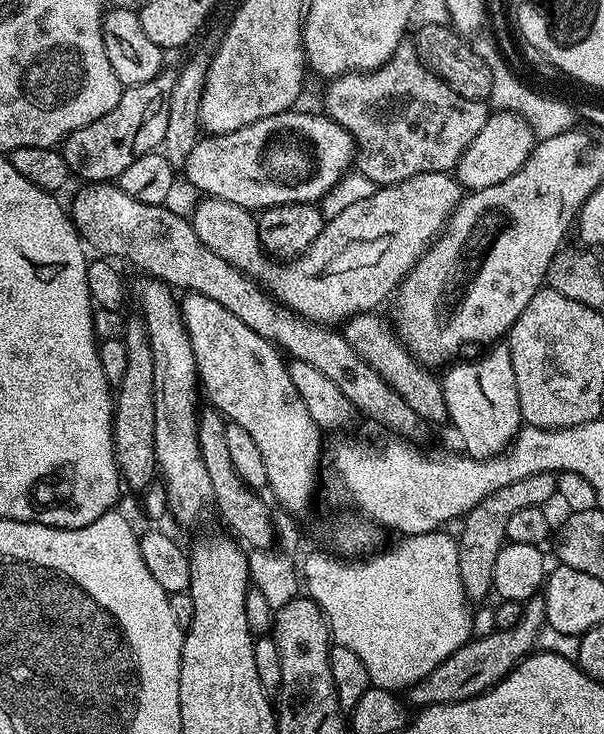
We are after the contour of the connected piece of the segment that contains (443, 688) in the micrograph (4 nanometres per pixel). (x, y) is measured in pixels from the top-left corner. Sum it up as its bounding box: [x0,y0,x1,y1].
[406,594,546,710]

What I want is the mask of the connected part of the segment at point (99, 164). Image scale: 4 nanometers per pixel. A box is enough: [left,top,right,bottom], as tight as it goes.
[62,70,176,182]

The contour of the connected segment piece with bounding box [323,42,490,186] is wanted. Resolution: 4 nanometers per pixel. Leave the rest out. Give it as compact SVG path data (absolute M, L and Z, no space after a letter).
M412 42L400 44L398 50L394 50L392 59L373 72L348 72L329 79L327 84L323 111L338 122L342 130L351 134L352 141L356 143L355 167L377 186L397 184L406 178L414 178L414 174L451 173L466 146L478 138L478 130L486 126L490 115L489 105L485 101L462 98L445 80L433 74L421 62L416 45Z

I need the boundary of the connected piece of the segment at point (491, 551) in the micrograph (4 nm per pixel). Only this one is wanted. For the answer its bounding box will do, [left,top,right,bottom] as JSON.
[458,472,556,602]

